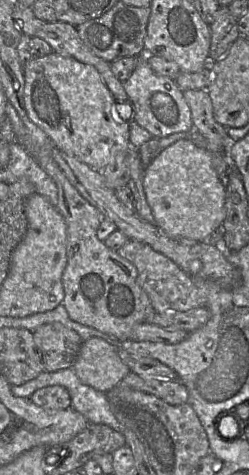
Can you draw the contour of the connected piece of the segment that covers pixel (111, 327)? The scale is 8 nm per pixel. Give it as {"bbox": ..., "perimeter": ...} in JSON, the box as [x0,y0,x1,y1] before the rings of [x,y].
{"bbox":[40,159,156,341],"perimeter":[[[54,159],[40,163],[57,186],[57,209],[64,218],[67,233],[67,265],[62,275],[63,306],[69,317],[119,341],[130,339],[134,326],[149,322],[156,311],[139,283],[136,267],[117,251],[108,248],[97,237],[97,229],[104,217],[70,183]]]}

